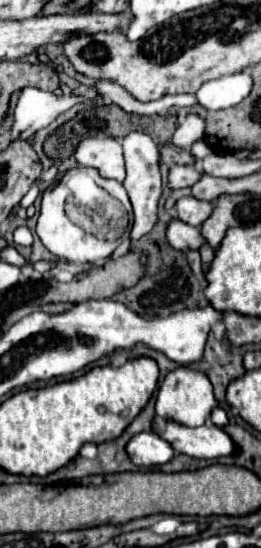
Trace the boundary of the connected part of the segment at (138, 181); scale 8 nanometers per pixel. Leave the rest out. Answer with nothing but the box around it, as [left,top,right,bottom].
[120,132,162,240]

